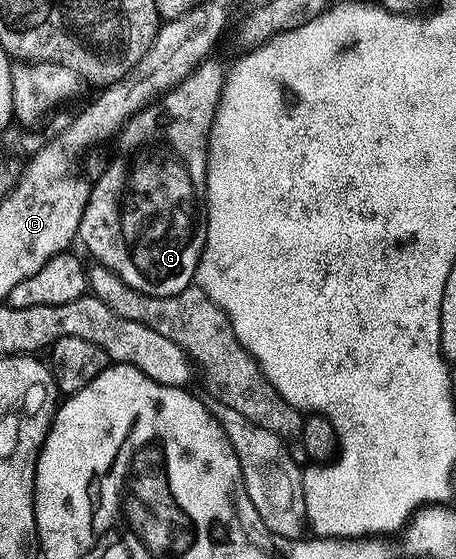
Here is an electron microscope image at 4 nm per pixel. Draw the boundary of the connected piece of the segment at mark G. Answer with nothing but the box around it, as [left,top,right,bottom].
[79,61,226,297]

